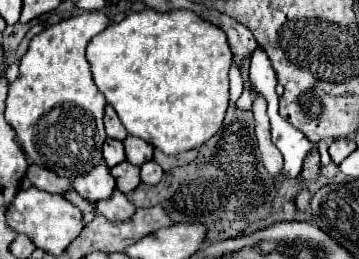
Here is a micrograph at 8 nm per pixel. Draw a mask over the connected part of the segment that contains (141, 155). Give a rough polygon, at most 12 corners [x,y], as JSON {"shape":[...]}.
{"shape":[[137,136],[123,140],[125,158],[135,166],[153,158],[153,146]]}

